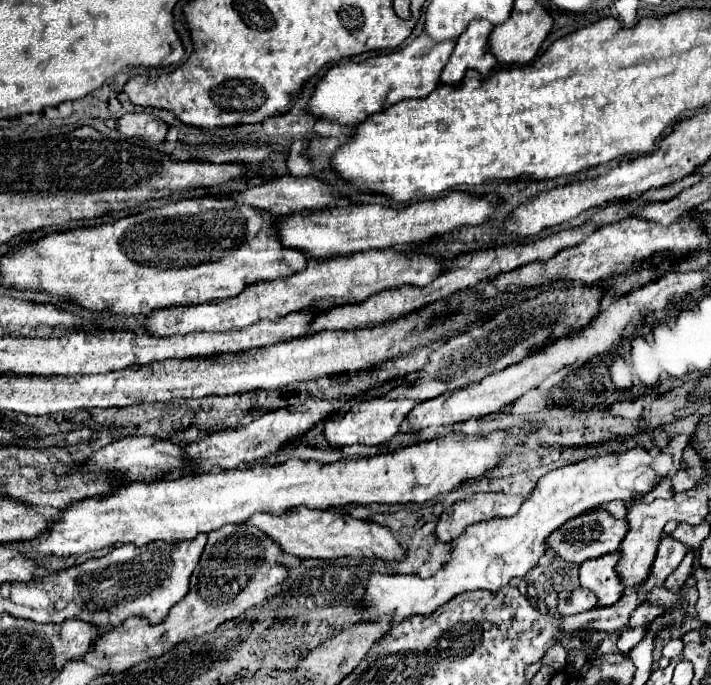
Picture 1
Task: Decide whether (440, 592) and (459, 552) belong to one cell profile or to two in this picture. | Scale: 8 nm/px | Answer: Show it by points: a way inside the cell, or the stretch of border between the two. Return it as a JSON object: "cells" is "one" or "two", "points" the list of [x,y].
{"cells":"one","points":[[460,573]]}

